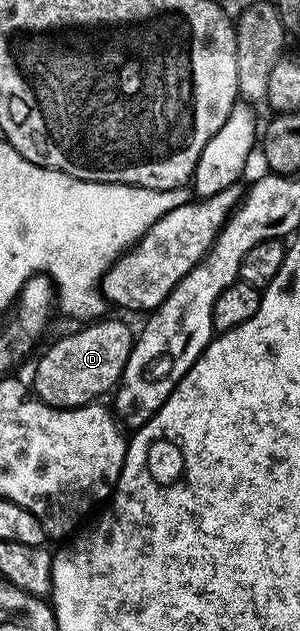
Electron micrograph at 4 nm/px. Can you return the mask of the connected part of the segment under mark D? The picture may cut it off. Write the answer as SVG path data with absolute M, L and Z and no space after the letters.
M105 318L86 322L81 325L86 327L55 340L38 357L33 367L32 394L52 407L82 407L98 402L105 397L101 395L116 388L133 348L135 331L117 319Z

